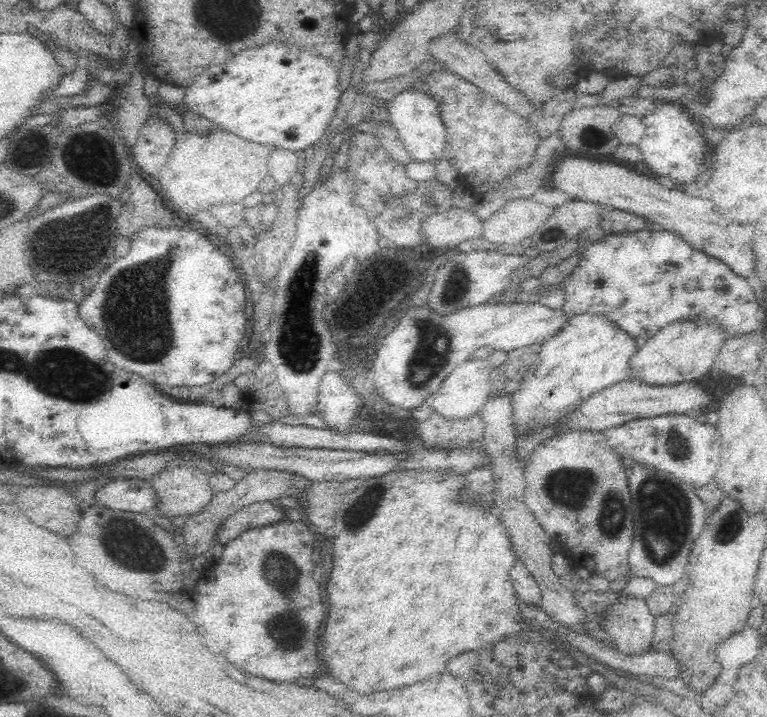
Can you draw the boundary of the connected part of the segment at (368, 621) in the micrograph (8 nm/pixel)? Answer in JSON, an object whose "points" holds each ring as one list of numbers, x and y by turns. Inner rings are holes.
{"points":[[413,469,392,471,361,481,350,494,343,497,341,506,335,513,335,523,333,524,334,570,330,574,328,588,326,588,328,600,330,600,330,610,328,610,328,626,324,630,322,662,326,664,328,674,332,678,344,682,350,690,354,690,358,694,366,694,366,692,370,692,370,688,380,688,380,686,390,688,394,684,410,684,410,680,406,680,406,672,410,672,410,676,414,676,414,680,434,676,434,672,444,672,444,666,452,656,472,650,472,648,478,648,480,644,486,644,486,640,502,639,506,633,517,632,521,626,519,597,510,580,510,571,518,558,512,556,514,552,513,546,510,546,510,537,494,503,487,506,484,502,480,508,474,508,474,506,460,502,460,492,465,490,464,476,464,474,446,474,446,472,440,471,418,472]]}

